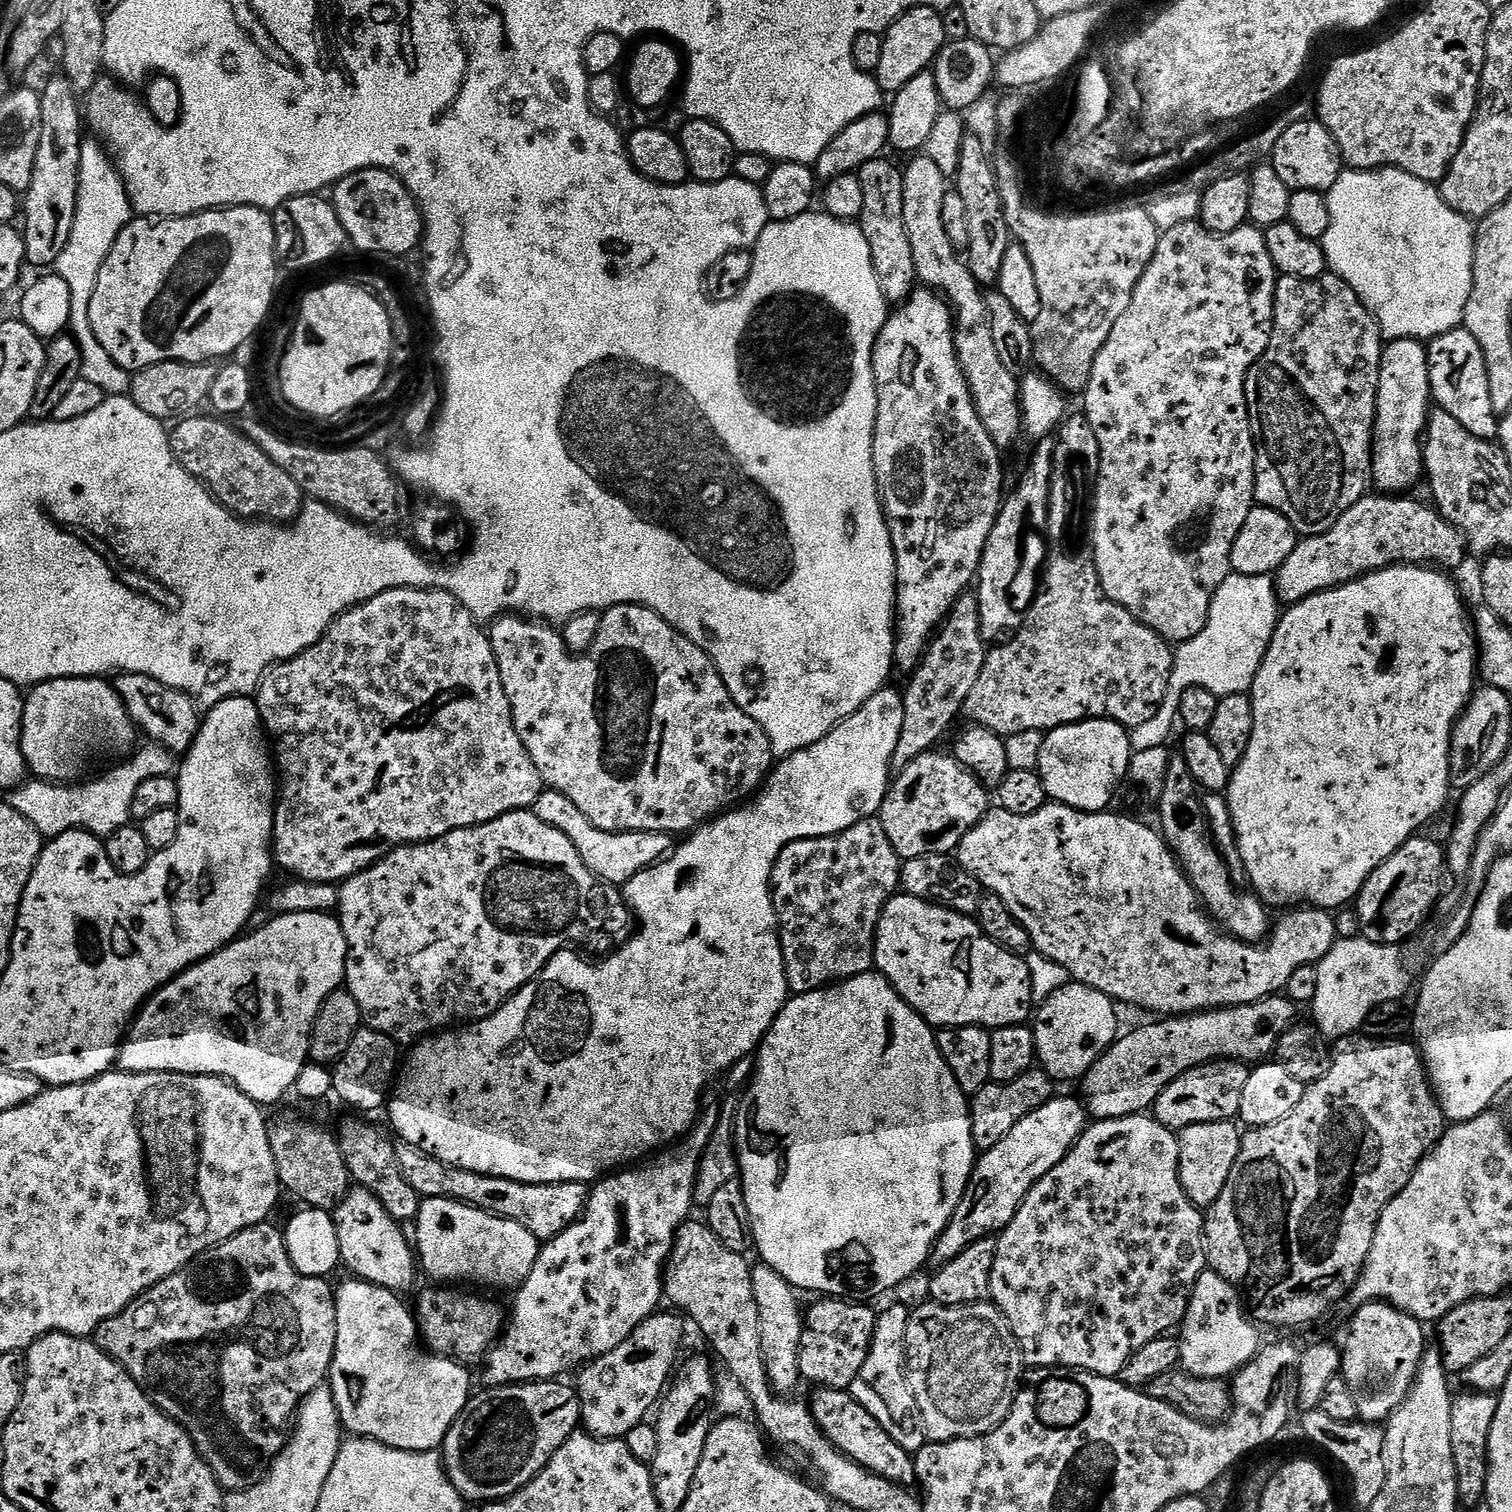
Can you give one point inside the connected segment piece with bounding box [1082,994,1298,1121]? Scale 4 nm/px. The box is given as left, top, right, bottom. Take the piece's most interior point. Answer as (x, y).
(1126, 1079)

